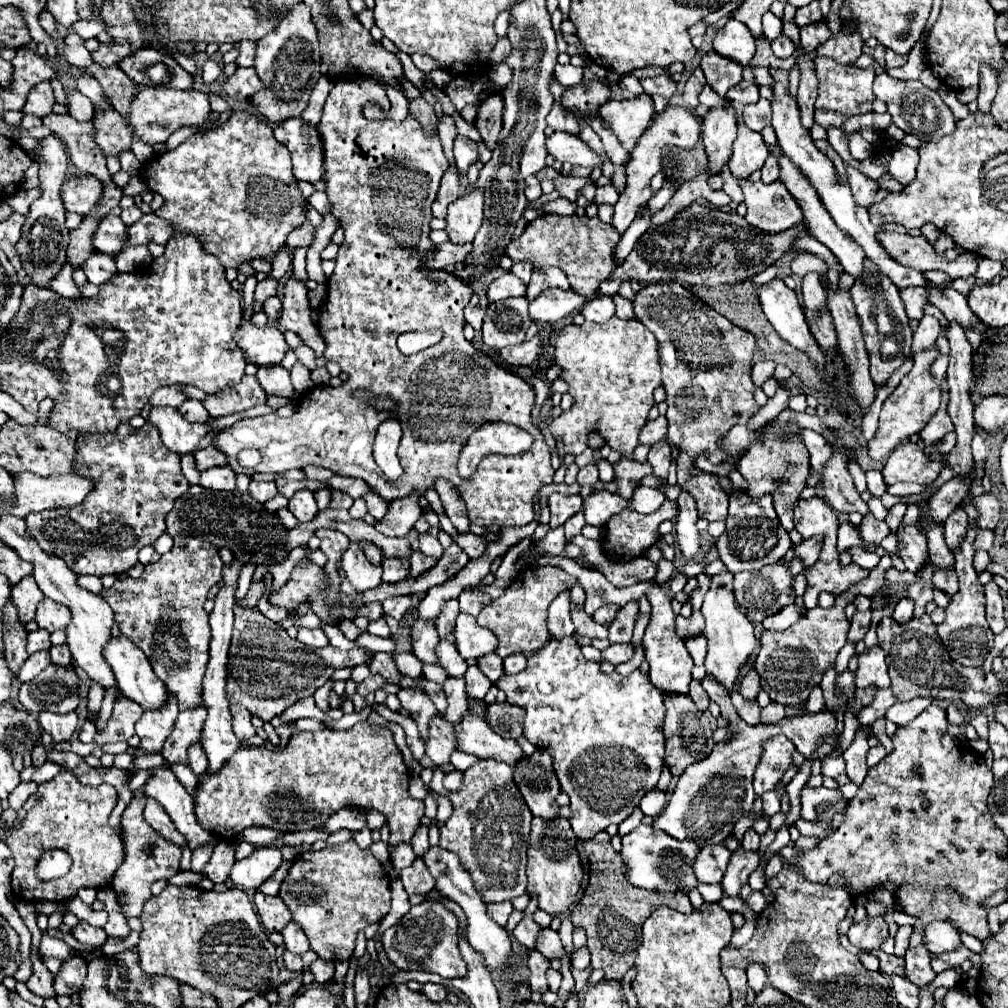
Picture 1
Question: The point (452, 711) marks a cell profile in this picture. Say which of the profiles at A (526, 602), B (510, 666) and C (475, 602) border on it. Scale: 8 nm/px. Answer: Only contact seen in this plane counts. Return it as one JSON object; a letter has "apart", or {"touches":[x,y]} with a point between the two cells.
{"A":"apart","B":"apart","C":"apart"}

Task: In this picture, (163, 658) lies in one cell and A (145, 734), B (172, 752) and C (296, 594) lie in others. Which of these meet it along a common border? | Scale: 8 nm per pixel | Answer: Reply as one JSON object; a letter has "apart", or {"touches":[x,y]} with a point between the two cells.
{"A":{"touches":[174,699]},"B":{"touches":[191,707]},"C":"apart"}

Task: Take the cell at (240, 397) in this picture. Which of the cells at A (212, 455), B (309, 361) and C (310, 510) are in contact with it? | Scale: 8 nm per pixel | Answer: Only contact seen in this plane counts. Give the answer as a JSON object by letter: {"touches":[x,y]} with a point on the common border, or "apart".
{"A":"apart","B":"apart","C":"apart"}

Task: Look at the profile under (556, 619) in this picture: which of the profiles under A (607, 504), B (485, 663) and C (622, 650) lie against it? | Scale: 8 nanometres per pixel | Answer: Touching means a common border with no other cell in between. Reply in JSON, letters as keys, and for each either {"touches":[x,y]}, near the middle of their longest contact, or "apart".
{"A":"apart","B":"apart","C":"apart"}

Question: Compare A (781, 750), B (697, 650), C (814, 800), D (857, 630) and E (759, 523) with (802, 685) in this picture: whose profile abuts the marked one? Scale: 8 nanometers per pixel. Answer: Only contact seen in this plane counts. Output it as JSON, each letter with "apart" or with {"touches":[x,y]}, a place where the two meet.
{"A":"apart","B":"apart","C":"apart","D":{"touches":[848,631]},"E":"apart"}

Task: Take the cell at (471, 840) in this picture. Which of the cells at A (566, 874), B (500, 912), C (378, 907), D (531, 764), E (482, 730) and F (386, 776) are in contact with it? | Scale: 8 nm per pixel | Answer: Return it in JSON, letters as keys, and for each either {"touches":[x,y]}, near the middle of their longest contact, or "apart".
{"A":{"touches":[526,855]},"B":{"touches":[499,901]},"C":"apart","D":{"touches":[521,794]},"E":{"touches":[497,761]},"F":"apart"}

